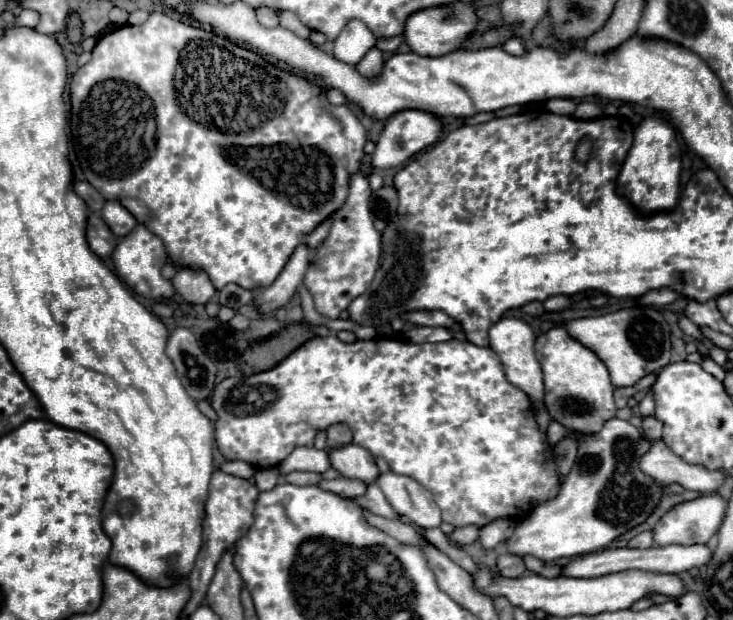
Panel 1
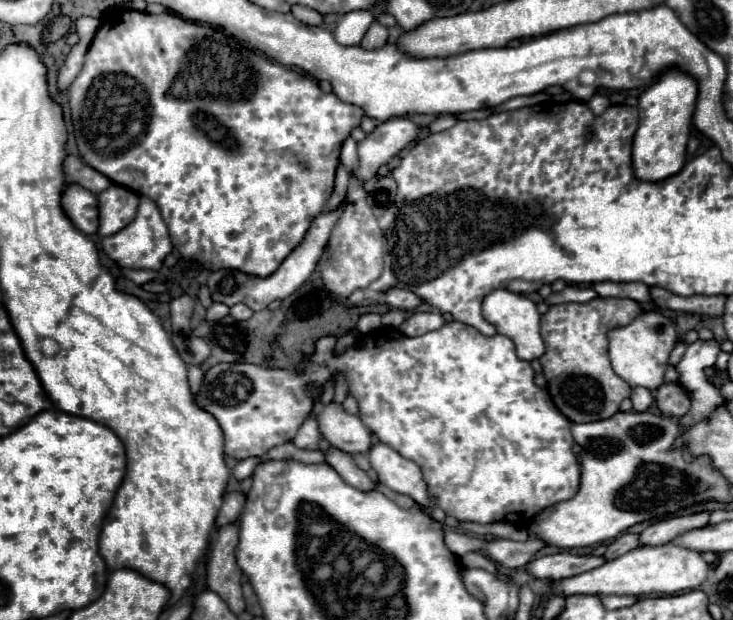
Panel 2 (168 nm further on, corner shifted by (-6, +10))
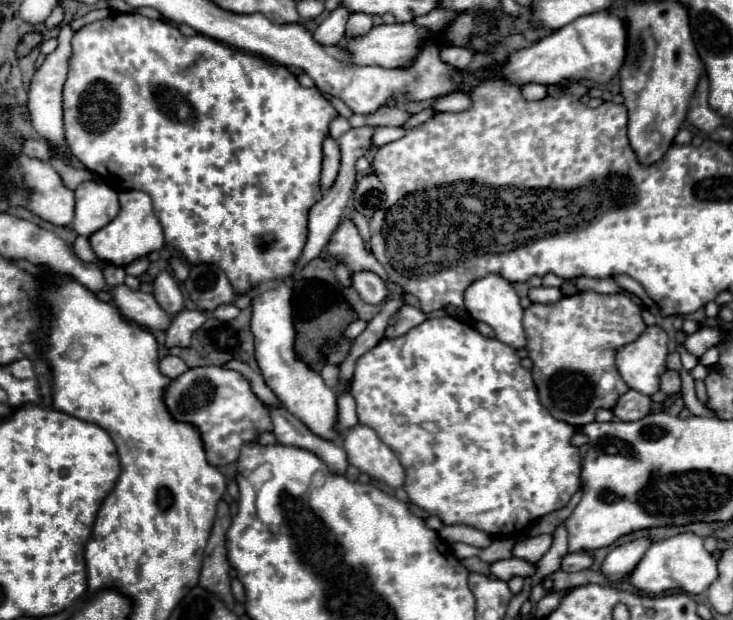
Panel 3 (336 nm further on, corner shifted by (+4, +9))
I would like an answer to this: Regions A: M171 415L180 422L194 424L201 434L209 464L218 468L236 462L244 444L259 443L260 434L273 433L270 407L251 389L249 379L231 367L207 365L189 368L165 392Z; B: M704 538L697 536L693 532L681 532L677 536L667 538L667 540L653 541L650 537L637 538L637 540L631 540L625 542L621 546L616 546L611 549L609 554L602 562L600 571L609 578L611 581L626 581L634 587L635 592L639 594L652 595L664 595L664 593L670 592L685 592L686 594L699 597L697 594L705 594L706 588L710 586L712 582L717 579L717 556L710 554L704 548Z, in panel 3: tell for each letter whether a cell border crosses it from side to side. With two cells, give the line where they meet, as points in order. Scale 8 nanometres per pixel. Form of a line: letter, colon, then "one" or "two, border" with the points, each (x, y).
A: one
B: two, border (653, 541), (625, 576), (626, 580)

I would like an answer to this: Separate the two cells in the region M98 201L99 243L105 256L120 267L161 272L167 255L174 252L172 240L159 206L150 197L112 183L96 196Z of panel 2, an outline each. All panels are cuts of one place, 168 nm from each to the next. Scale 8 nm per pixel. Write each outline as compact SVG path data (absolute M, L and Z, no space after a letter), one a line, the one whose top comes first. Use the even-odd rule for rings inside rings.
M112 183L96 196L98 201L98 235L100 239L114 235L133 221L140 203L140 194Z
M140 196L137 213L131 223L118 233L99 239L100 247L105 256L116 262L120 267L132 269L151 269L161 272L167 255L174 252L172 240L159 206L150 197Z

